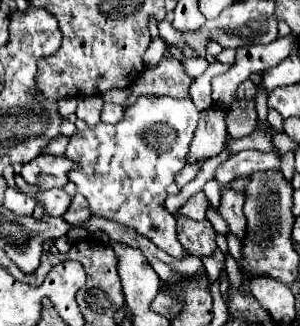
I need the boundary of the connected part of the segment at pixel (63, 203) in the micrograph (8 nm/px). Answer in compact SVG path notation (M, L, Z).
M56 188L56 190L42 190L36 196L36 200L40 204L44 204L48 216L64 216L66 210L70 208L72 196L68 196L62 188Z

